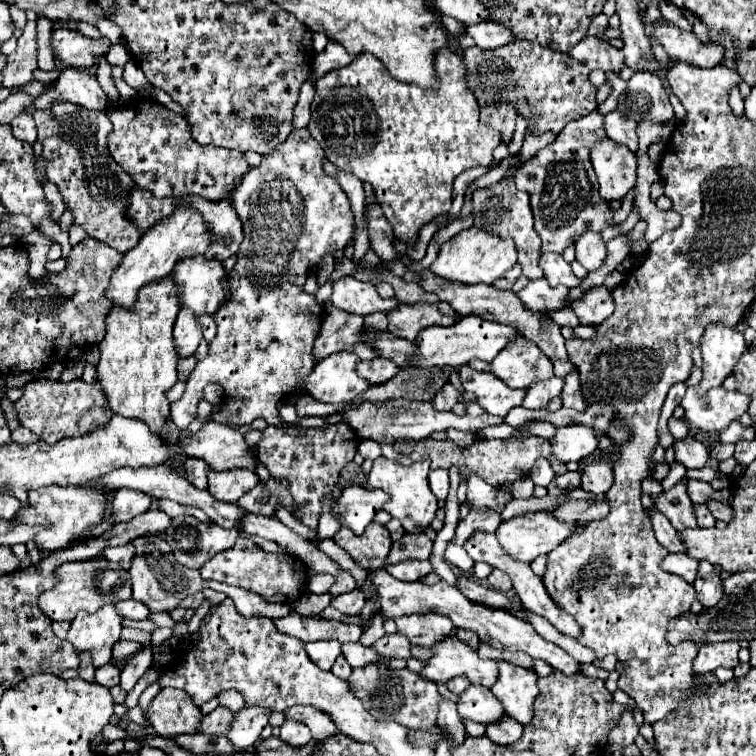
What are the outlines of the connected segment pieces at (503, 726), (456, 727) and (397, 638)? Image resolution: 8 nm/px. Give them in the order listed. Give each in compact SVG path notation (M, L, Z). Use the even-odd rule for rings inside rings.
M503 714L503 716L505 716L503 720L487 724L485 736L489 740L493 740L495 744L507 746L507 744L513 744L513 742L517 742L521 738L523 726L519 726L519 722L515 722L511 716L507 716L507 714Z
M443 698L443 702L439 702L439 718L437 718L437 722L439 722L439 726L443 726L455 738L457 744L465 740L465 726L461 724L455 702L451 702L447 698Z
M385 634L381 640L375 642L373 648L385 658L411 658L411 642L407 642L403 634Z

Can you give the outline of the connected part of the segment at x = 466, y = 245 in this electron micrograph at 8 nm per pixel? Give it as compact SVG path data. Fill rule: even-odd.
M471 226L467 230L461 230L457 236L453 236L441 246L437 260L431 264L431 272L453 282L493 284L493 280L505 274L515 262L517 262L517 250L509 238L499 238L477 226Z

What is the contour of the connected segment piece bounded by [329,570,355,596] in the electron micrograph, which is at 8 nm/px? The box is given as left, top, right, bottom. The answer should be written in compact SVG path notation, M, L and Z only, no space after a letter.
M343 570L339 576L337 576L337 582L335 582L335 586L329 590L333 596L339 596L339 594L343 594L343 592L351 592L351 590L355 590L355 580L353 580L353 576L347 572L347 570Z

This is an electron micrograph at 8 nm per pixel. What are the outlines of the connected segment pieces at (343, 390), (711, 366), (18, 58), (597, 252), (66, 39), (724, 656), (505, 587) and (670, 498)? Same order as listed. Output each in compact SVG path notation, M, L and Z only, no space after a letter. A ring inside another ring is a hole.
M337 352L315 364L315 370L305 378L303 388L319 402L345 404L361 396L369 382L355 372L357 356L351 352Z
M709 324L699 346L703 354L703 366L701 366L703 378L697 390L699 390L699 396L705 398L707 390L721 386L723 380L733 372L735 364L739 362L747 346L745 346L743 334L723 324L721 326Z
M27 12L27 26L19 38L19 48L9 54L5 68L5 88L17 88L33 80L37 66L37 18L39 14Z
M585 232L583 238L575 242L577 250L577 262L587 270L597 270L605 262L605 242L601 240L599 232Z
M57 28L51 34L51 46L55 58L73 68L93 68L99 64L103 56L107 56L111 40L101 36L101 38L87 38L79 34L77 30L67 30L67 28Z
M717 642L717 644L701 646L699 654L695 656L693 670L695 674L713 672L719 666L733 670L739 664L737 652L739 652L739 642Z
M493 570L489 576L487 576L487 582L493 590L499 590L499 592L509 592L511 590L511 578L507 578L507 574L503 574L501 570Z
M687 478L679 480L671 490L663 490L659 496L651 496L657 510L663 512L675 530L683 532L685 528L697 528L695 514L693 514L693 502L687 498Z

